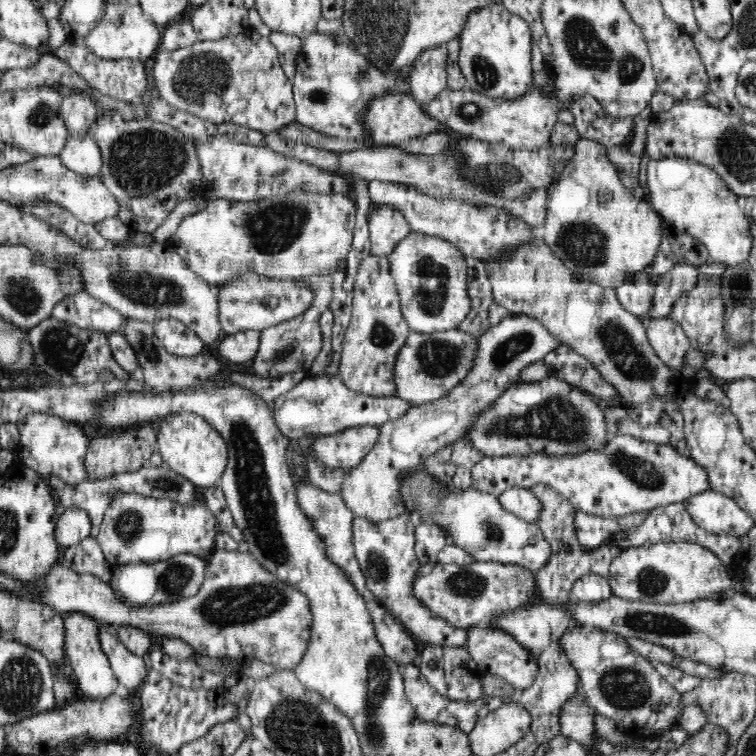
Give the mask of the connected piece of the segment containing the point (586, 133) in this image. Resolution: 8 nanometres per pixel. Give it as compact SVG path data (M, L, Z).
M576 95L569 104L580 138L600 141L604 147L626 145L635 126L633 118L610 116L592 95Z

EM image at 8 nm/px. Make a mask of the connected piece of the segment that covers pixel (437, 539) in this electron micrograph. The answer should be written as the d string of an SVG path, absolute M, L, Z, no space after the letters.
M417 521L415 526L415 553L424 565L437 563L440 550L447 545L444 531L436 523Z

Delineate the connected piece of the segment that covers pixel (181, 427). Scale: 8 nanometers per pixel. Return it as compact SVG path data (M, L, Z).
M180 411L164 417L160 422L157 443L164 463L197 487L216 485L226 471L229 460L226 441L204 416Z

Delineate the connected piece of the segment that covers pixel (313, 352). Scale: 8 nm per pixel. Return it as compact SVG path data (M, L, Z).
M312 274L312 276L302 277L302 280L306 280L308 284L314 286L315 300L312 306L304 315L261 332L259 350L252 360L254 374L260 374L264 378L277 379L292 372L304 371L308 373L312 362L319 356L323 346L319 321L323 312L328 310L332 298L333 277L332 275Z

